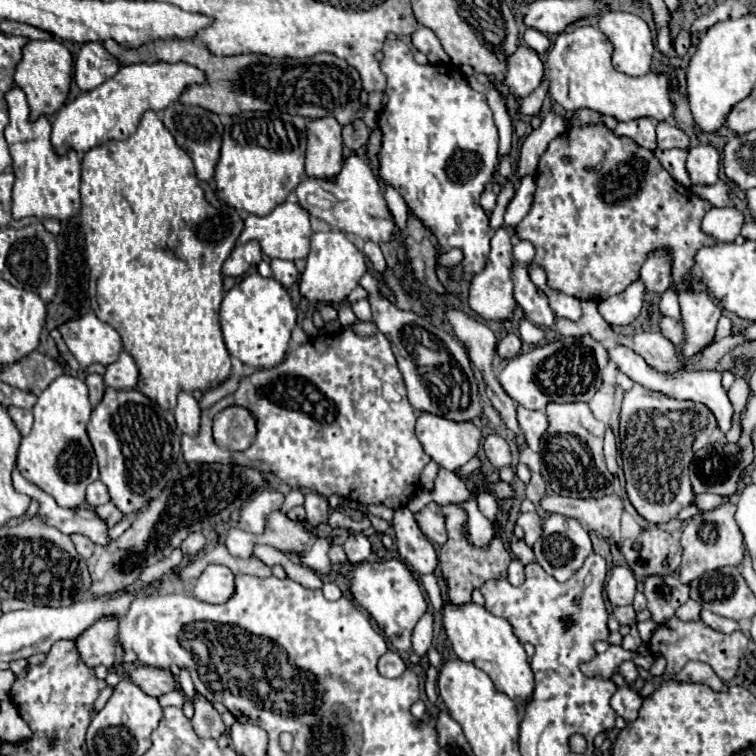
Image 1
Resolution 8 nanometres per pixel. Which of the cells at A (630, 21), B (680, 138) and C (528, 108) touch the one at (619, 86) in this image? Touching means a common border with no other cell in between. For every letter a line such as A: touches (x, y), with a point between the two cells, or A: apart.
A: touches (611, 57)
B: touches (665, 120)
C: touches (548, 86)

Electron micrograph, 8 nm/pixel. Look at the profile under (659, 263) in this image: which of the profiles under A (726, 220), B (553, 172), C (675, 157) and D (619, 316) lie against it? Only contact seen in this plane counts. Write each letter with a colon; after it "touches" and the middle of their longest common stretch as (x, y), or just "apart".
A: apart
B: touches (653, 251)
C: apart
D: touches (644, 284)

